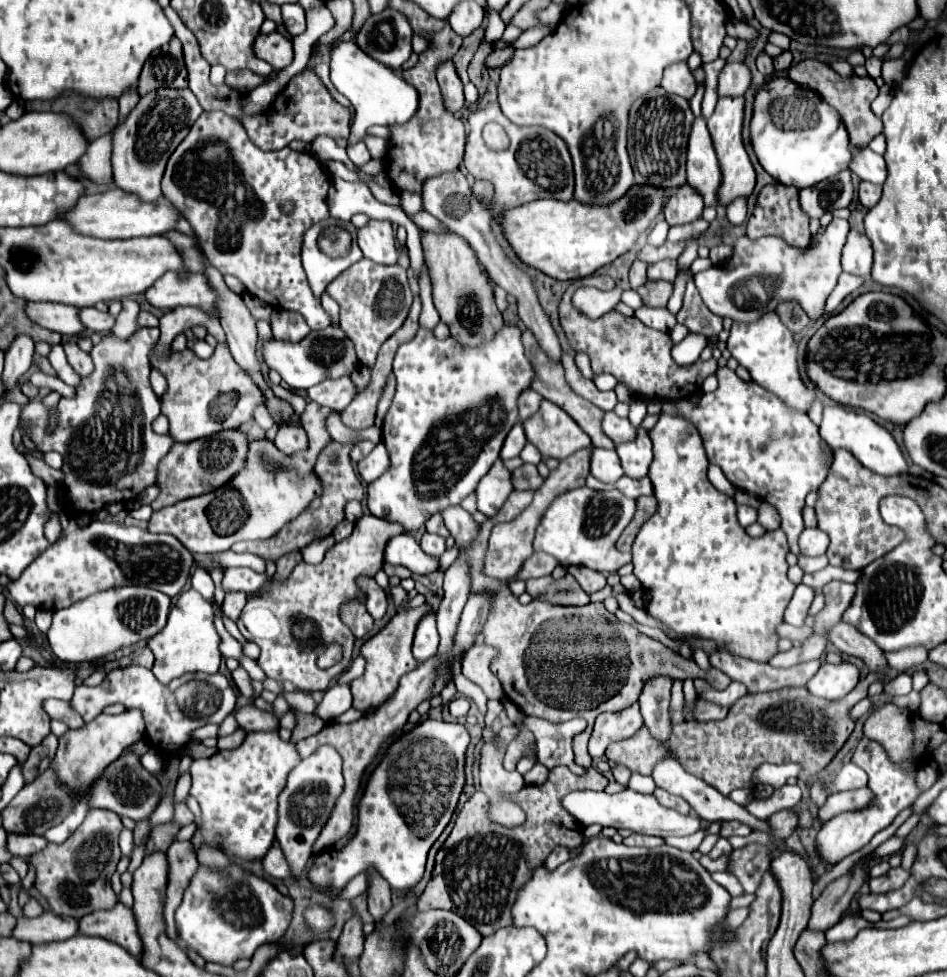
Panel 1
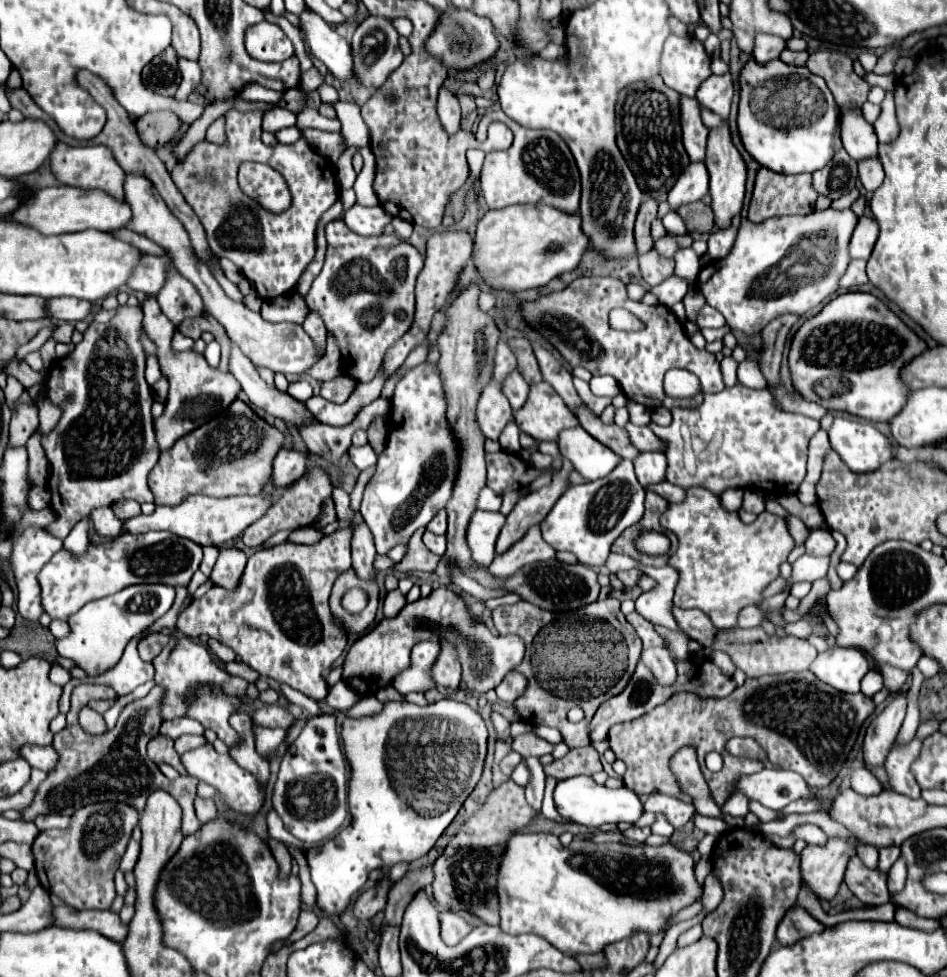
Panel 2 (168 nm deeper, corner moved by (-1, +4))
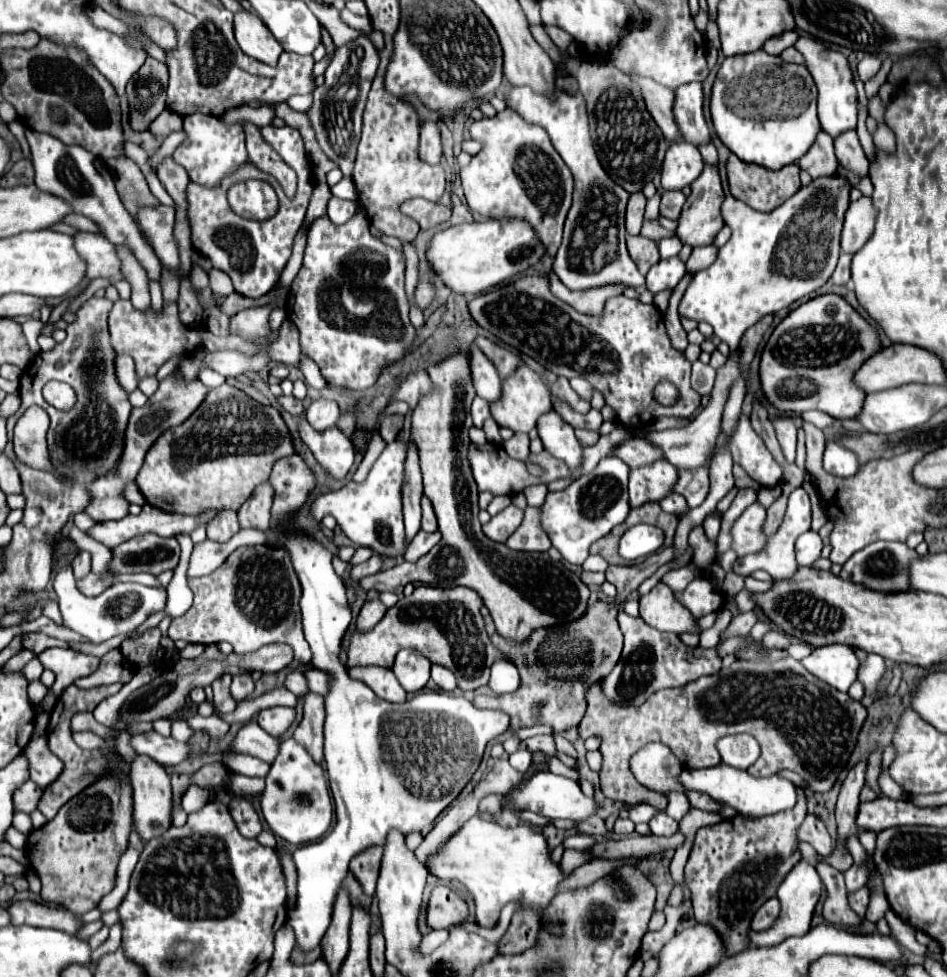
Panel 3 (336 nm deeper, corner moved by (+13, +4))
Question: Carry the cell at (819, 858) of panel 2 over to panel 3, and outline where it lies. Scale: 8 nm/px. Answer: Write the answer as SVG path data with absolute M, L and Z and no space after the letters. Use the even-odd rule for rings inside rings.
M800 860L798 866L794 866L794 870L790 870L790 874L782 880L782 886L778 888L778 900L780 900L780 916L774 922L772 928L764 930L764 932L750 932L750 946L774 946L780 944L782 940L786 940L788 936L802 936L810 930L810 922L812 922L812 912L820 900L822 894L822 880L816 872L816 868L806 862Z

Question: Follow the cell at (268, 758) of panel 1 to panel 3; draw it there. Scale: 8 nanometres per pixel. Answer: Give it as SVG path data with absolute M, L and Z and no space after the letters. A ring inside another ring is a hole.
M146 732L146 734L134 734L132 736L132 748L138 754L150 756L154 762L162 766L180 764L190 756L190 744L178 742L174 738L164 738L158 732Z

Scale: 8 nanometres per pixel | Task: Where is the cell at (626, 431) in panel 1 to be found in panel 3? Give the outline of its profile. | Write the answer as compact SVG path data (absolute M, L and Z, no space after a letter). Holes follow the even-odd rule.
M736 354L736 356L730 356L728 362L718 370L716 384L712 390L712 400L698 416L694 416L690 426L686 426L682 430L662 430L662 432L652 430L644 438L652 446L658 446L662 450L664 460L668 460L672 466L676 466L676 468L700 468L706 462L706 454L710 454L710 450L712 450L710 446L714 446L714 440L718 436L718 428L722 422L722 410L724 410L724 404L728 398L728 388L738 376L740 376L740 362L738 362L738 354Z

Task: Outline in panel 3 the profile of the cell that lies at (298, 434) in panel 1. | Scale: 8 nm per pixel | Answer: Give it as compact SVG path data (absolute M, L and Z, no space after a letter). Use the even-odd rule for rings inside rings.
M262 482L258 484L258 488L254 488L252 496L242 504L242 508L238 510L238 520L242 528L258 528L258 530L266 530L270 524L270 506L274 500L274 490L270 486L270 482Z

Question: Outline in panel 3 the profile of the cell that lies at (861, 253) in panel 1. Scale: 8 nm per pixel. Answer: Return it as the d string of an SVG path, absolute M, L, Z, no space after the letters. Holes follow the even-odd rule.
M862 196L860 200L852 202L846 212L846 222L842 230L842 252L848 254L858 252L872 236L874 220L876 220L876 210L870 198Z

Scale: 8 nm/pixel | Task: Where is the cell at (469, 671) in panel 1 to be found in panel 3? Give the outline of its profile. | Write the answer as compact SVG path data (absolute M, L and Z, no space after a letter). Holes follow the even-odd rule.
M420 584L412 596L398 600L388 608L386 616L370 630L354 630L348 646L346 666L382 666L392 668L394 656L402 648L420 650L432 664L442 664L452 670L460 690L476 690L486 686L490 678L490 666L496 660L508 660L484 630L480 616L482 600L474 590L456 586L456 588L438 588Z

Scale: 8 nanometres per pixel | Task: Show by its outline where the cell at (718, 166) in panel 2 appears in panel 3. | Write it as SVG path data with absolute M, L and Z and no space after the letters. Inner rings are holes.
M704 162L704 170L700 174L698 180L694 180L690 184L692 194L688 196L684 210L682 210L682 218L678 220L678 230L676 236L690 246L706 246L712 244L712 238L718 234L718 230L724 226L724 218L720 212L720 206L724 202L724 190L722 190L722 182L720 182L720 174L718 174L718 166Z

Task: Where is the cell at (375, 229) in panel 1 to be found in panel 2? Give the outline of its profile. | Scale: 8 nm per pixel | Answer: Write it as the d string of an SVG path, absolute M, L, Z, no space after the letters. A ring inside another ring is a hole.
M354 204L350 210L344 212L342 220L350 226L352 232L360 234L360 236L380 236L384 232L384 226L390 224L392 216L384 212L382 206L360 206Z

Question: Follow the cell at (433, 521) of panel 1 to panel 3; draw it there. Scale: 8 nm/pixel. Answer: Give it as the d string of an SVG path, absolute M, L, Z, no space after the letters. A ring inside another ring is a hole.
M424 496L422 498L422 530L424 532L436 532L438 524L436 524L436 516L434 516L434 510L432 510L432 504L430 500Z

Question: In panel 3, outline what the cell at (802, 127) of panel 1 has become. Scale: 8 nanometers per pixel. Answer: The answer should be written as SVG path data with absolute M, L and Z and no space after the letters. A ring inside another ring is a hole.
M756 50L722 62L710 98L712 122L718 138L740 160L768 170L796 164L818 136L816 86L806 66L786 64L780 56Z

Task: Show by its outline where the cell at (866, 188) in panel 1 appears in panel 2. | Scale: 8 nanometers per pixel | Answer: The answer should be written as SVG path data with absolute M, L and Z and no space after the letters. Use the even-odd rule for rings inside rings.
M864 158L858 162L858 172L862 186L872 194L884 180L884 170L880 166L880 158Z

